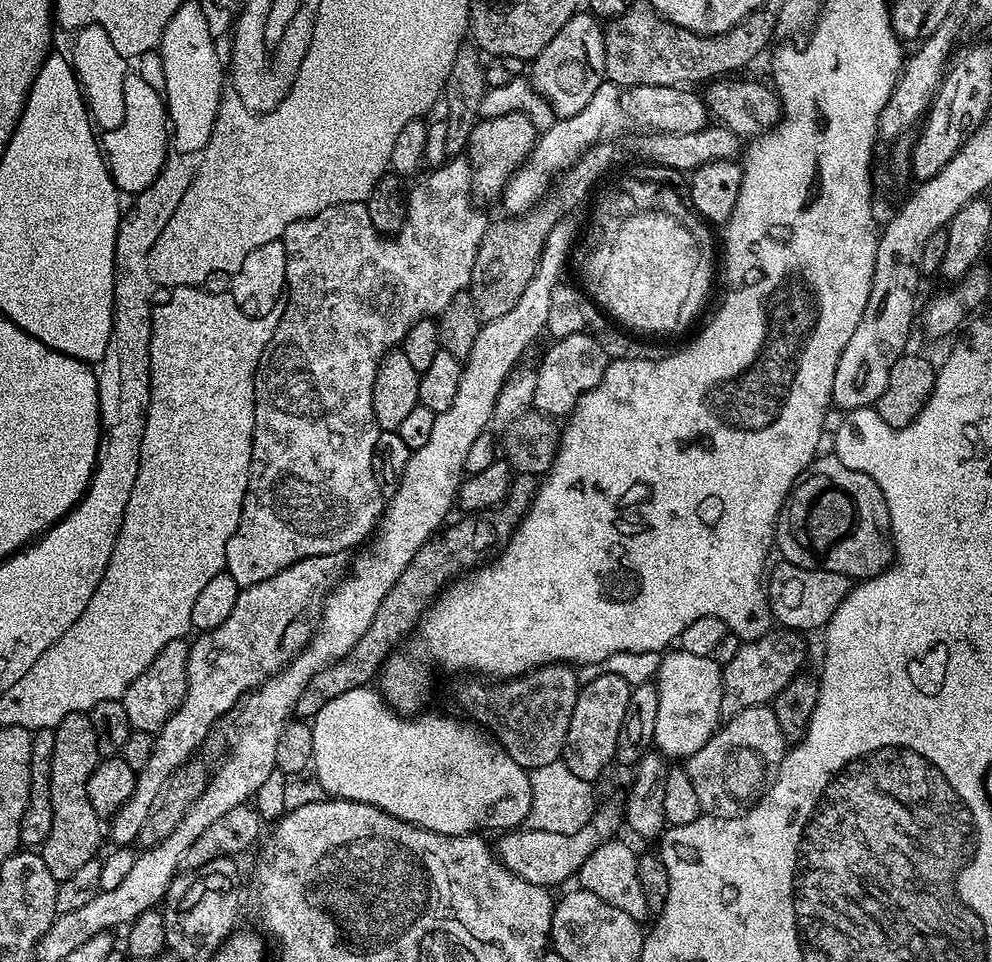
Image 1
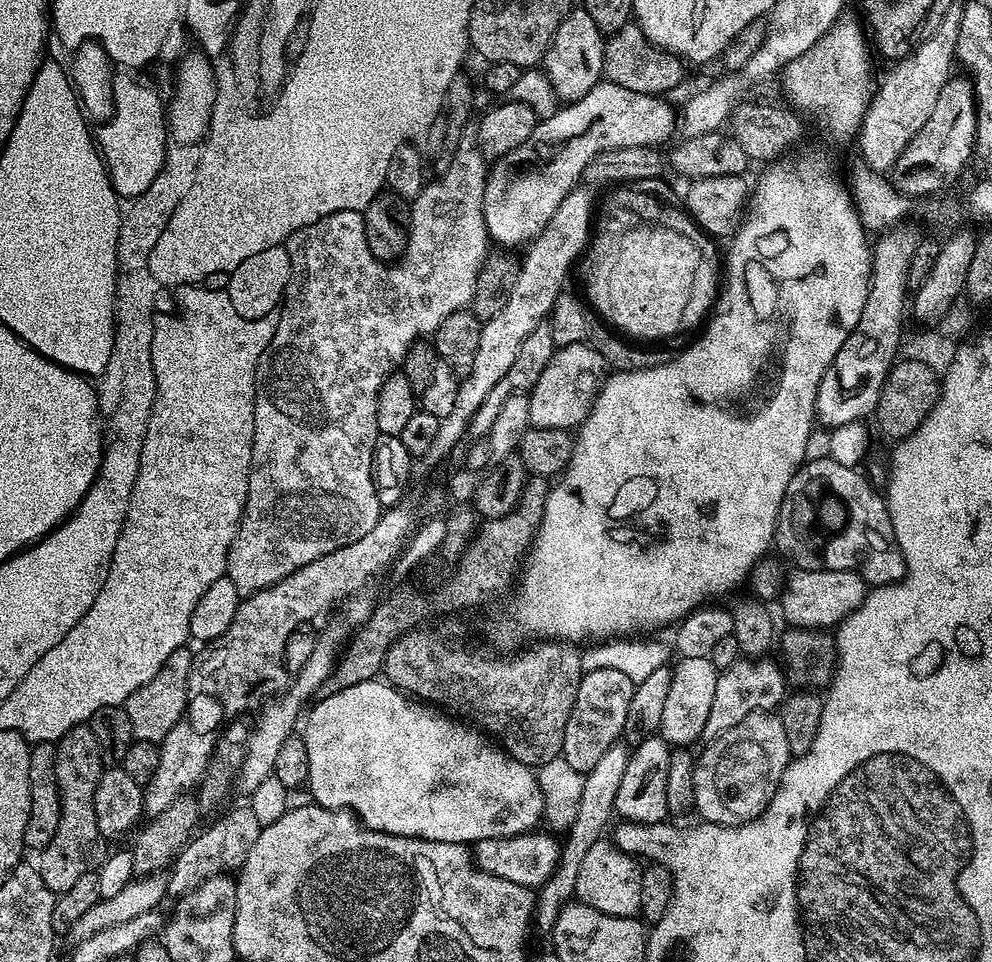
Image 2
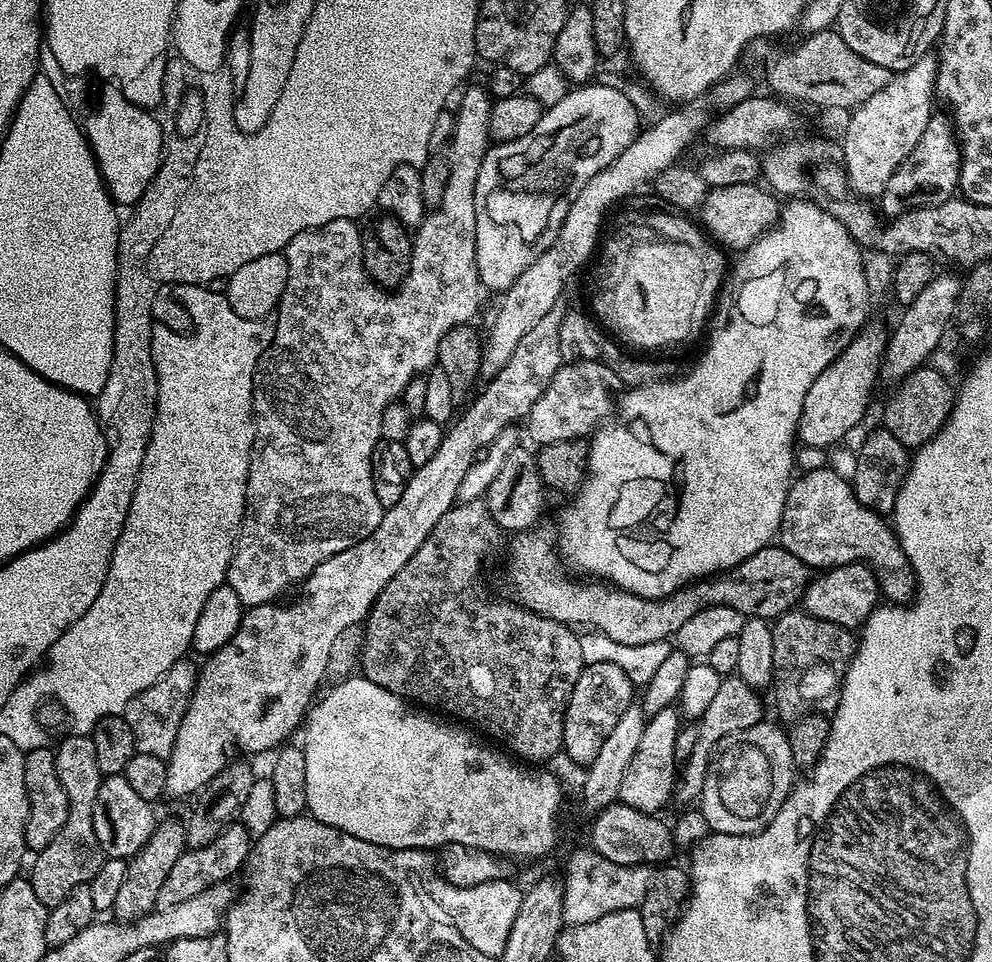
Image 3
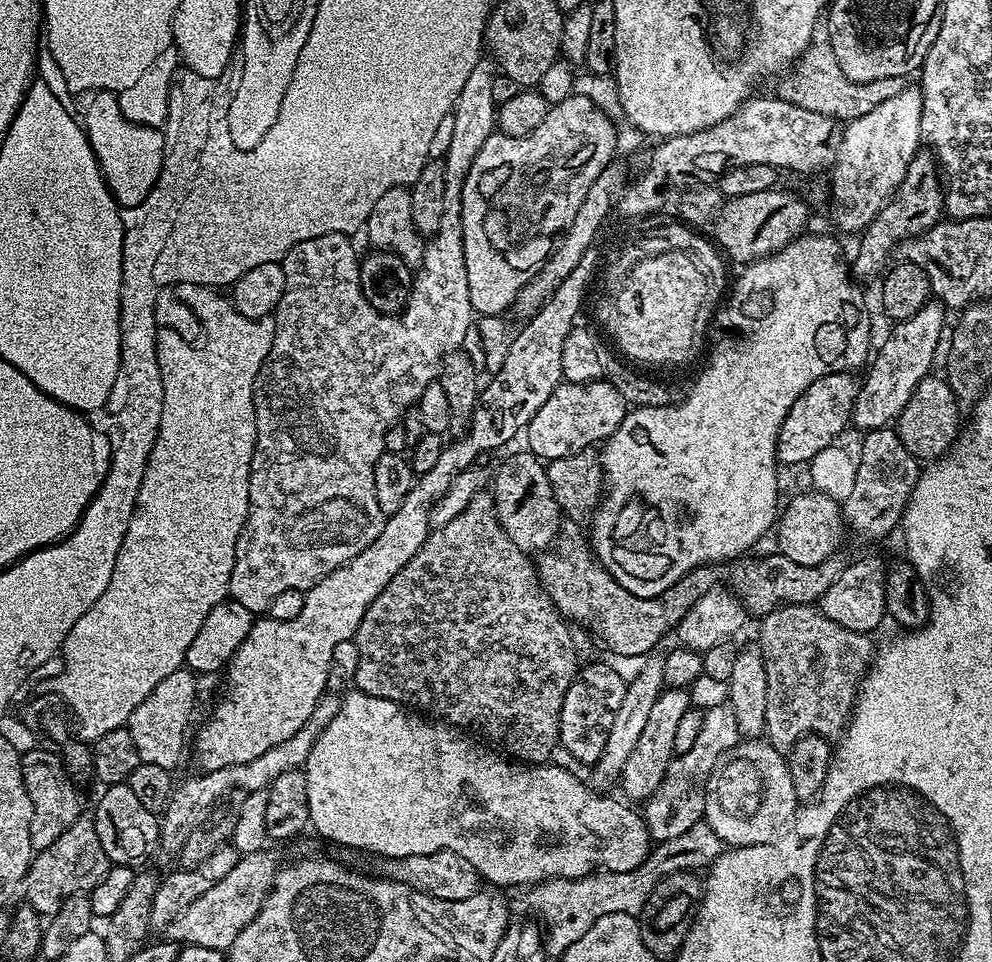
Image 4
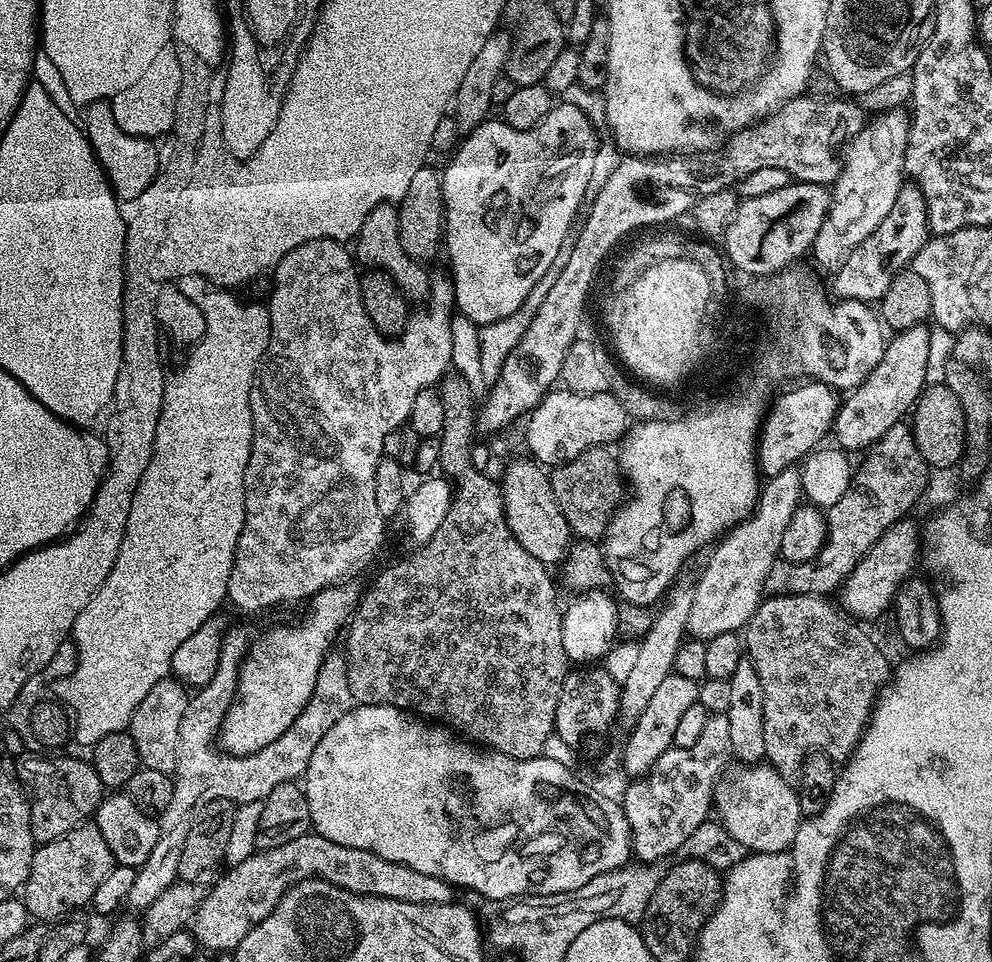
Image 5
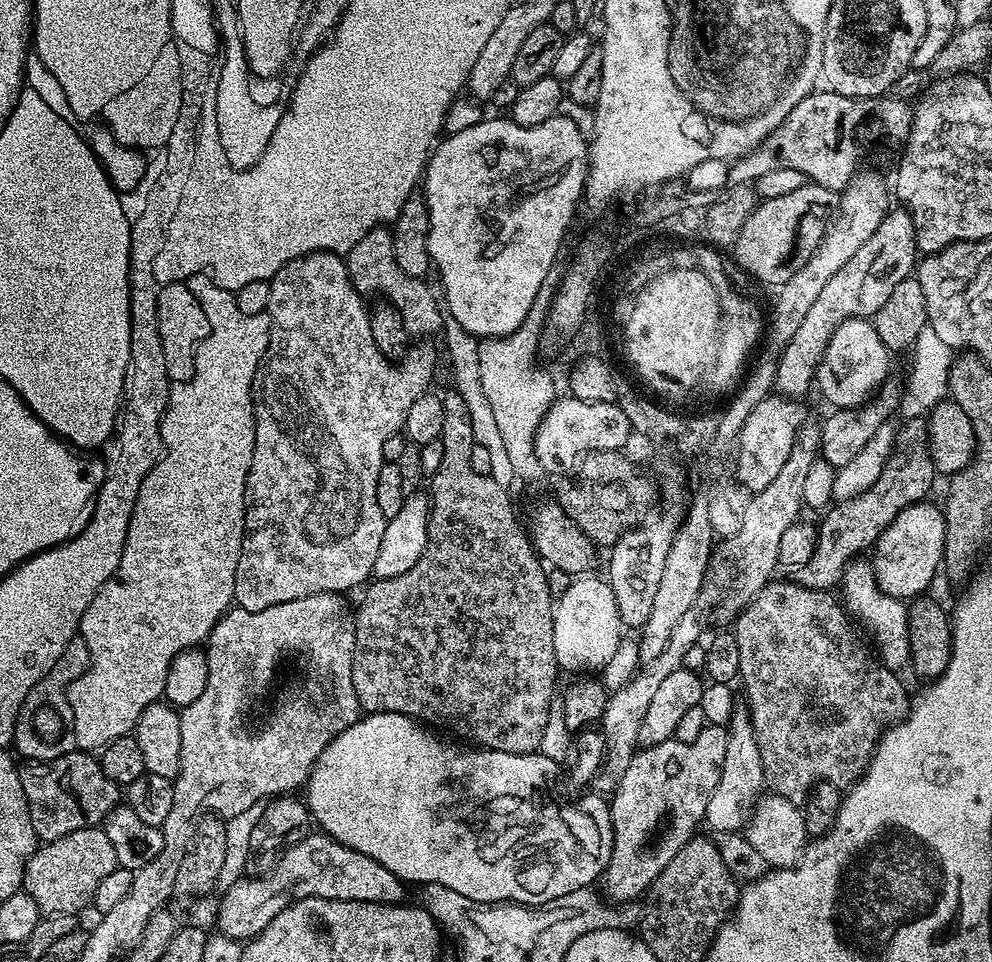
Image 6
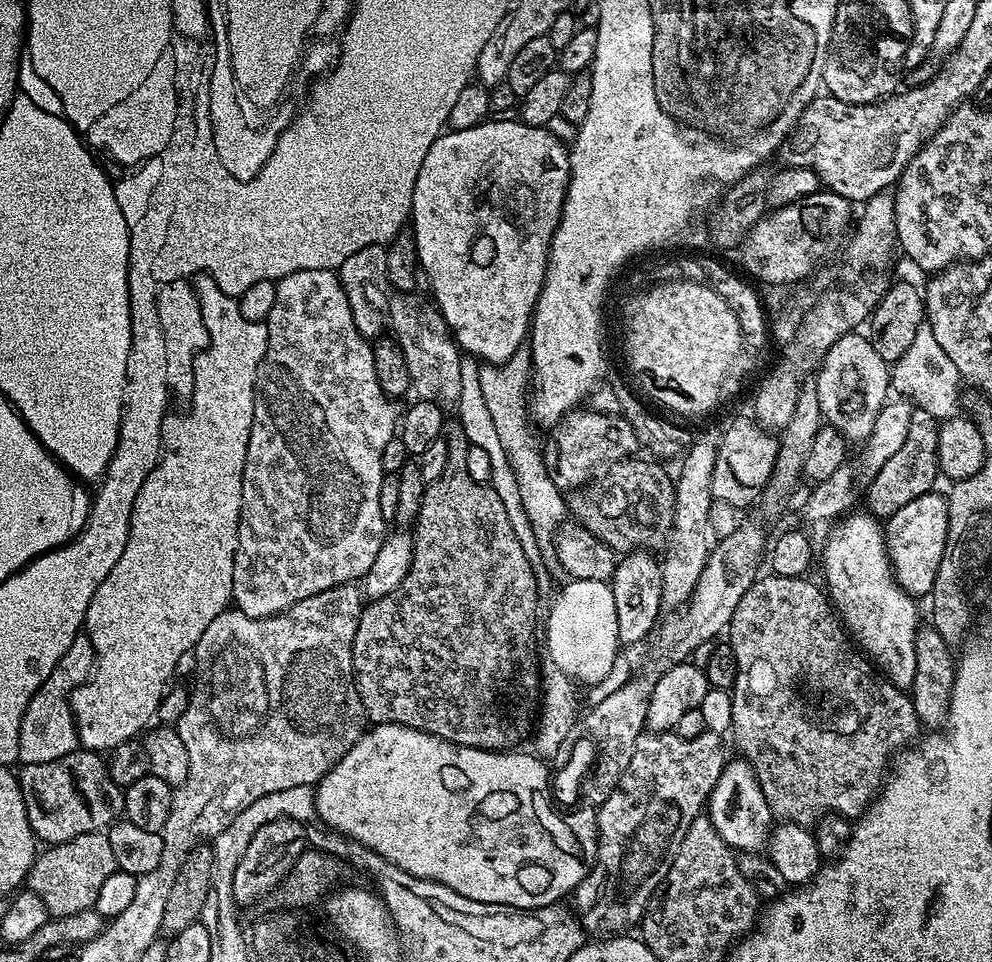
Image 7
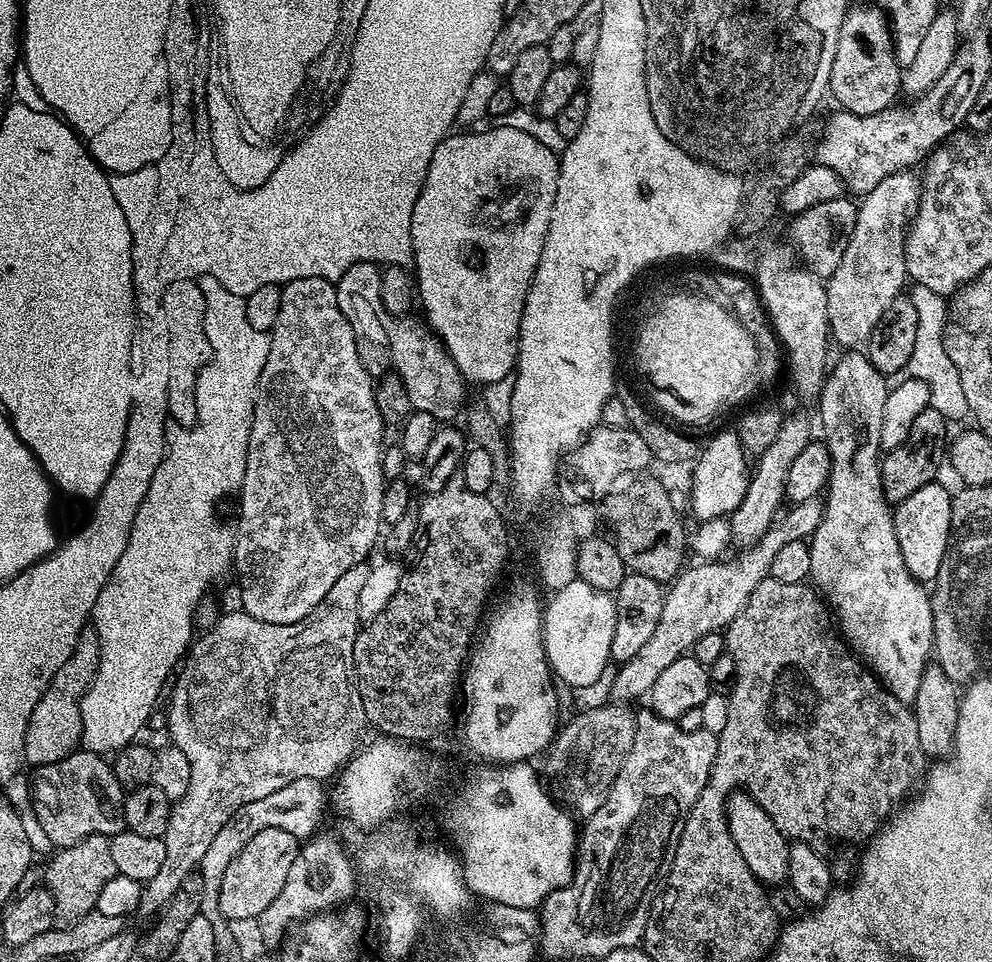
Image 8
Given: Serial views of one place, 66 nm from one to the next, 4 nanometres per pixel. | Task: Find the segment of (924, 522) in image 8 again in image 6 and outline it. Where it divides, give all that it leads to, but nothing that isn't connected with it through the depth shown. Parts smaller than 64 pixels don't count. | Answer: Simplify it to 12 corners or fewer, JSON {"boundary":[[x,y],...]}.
{"boundary":[[932,502],[902,510],[870,552],[880,592],[911,602],[944,563]]}

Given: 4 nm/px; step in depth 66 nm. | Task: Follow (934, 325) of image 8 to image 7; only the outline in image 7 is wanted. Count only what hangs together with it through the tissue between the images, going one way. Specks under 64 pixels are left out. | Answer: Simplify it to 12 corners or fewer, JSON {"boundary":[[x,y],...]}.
{"boundary":[[920,328],[890,388],[941,422],[961,415],[960,371]]}

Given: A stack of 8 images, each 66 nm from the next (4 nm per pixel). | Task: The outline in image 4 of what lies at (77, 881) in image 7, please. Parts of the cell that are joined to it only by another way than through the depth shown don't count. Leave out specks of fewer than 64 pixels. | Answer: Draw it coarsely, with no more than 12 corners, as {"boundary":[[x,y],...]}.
{"boundary":[[95,819],[33,855],[23,899],[50,917],[106,878]]}

